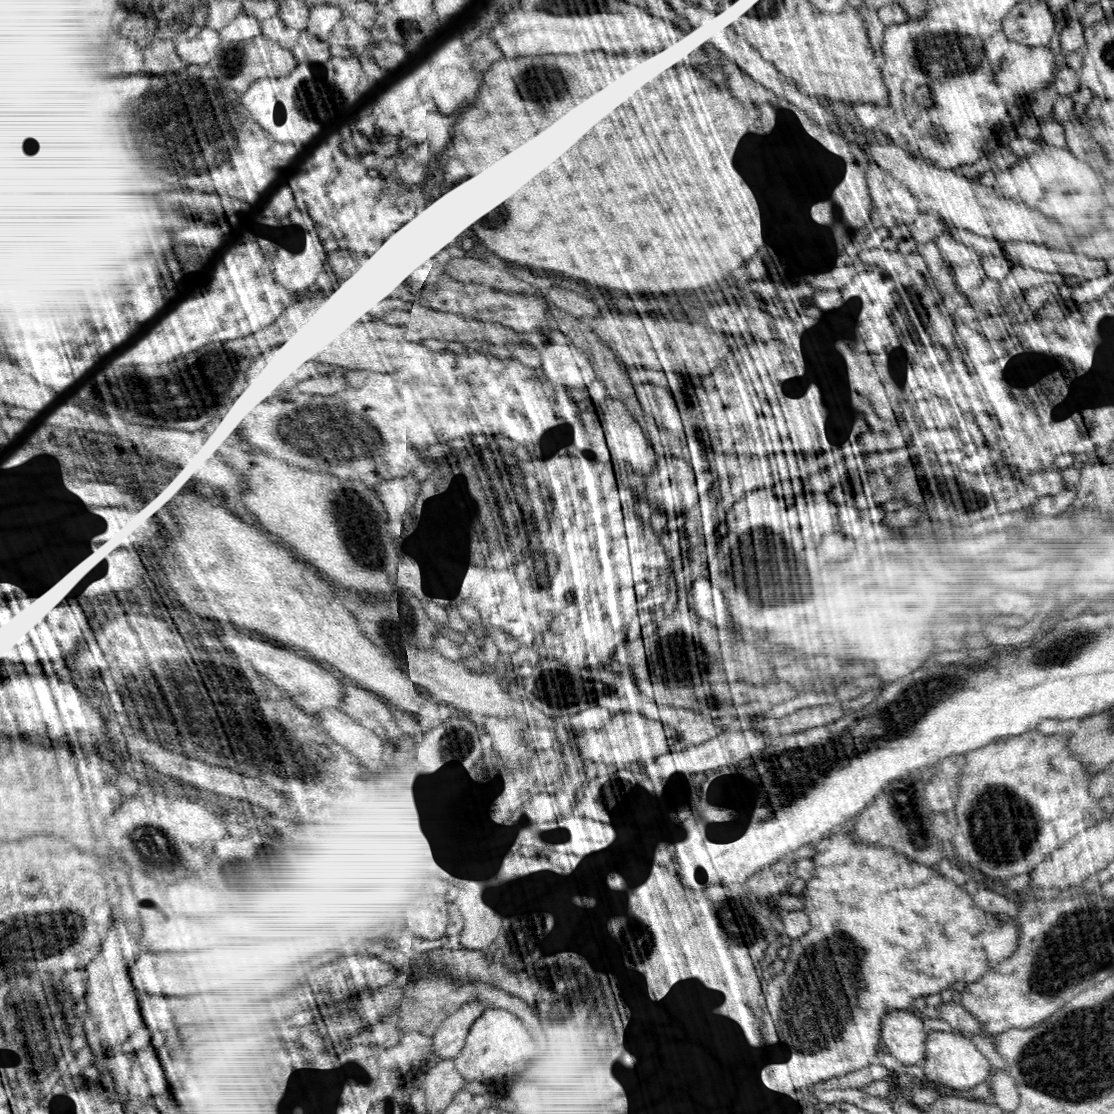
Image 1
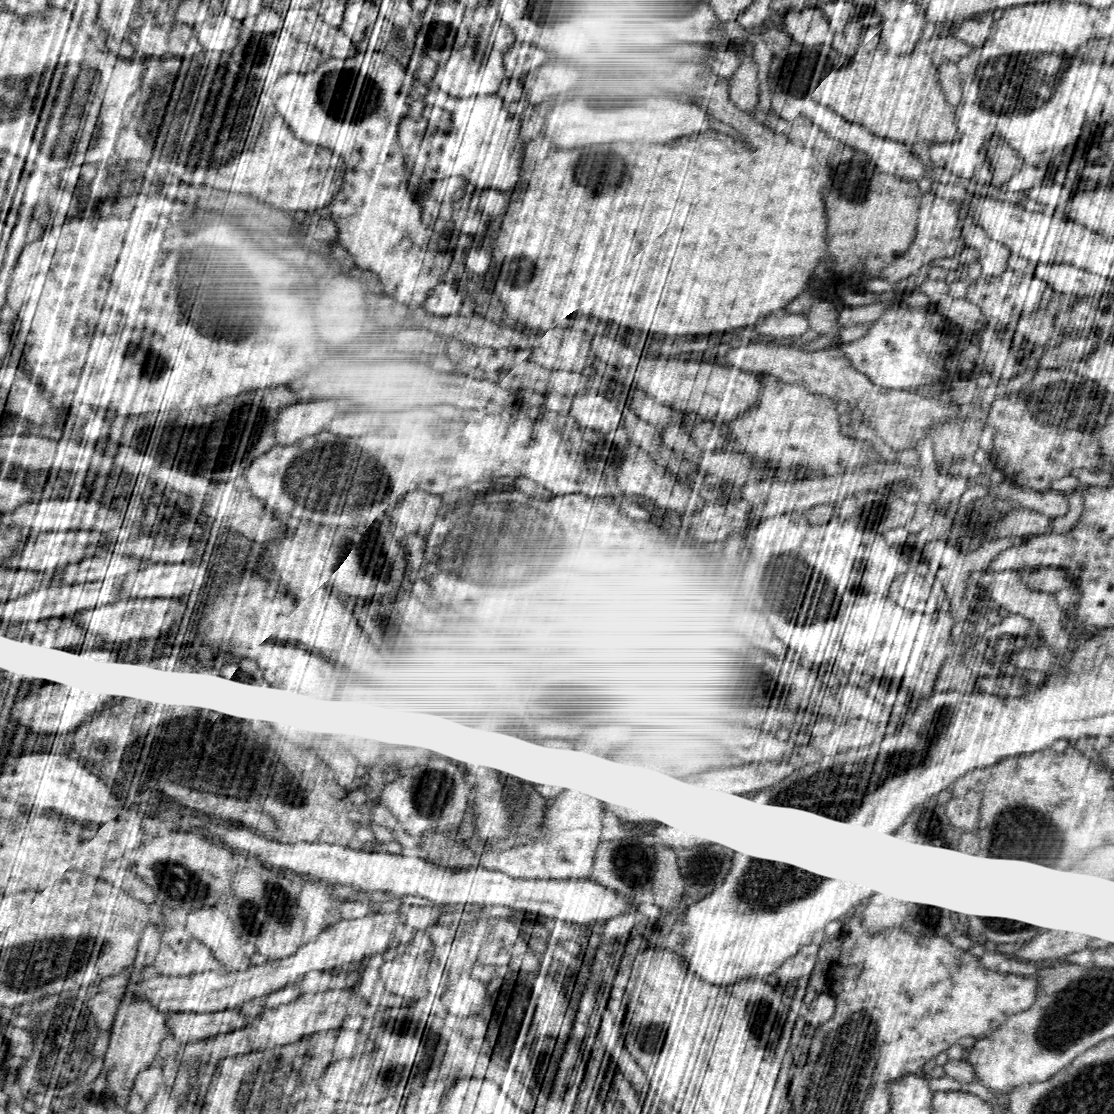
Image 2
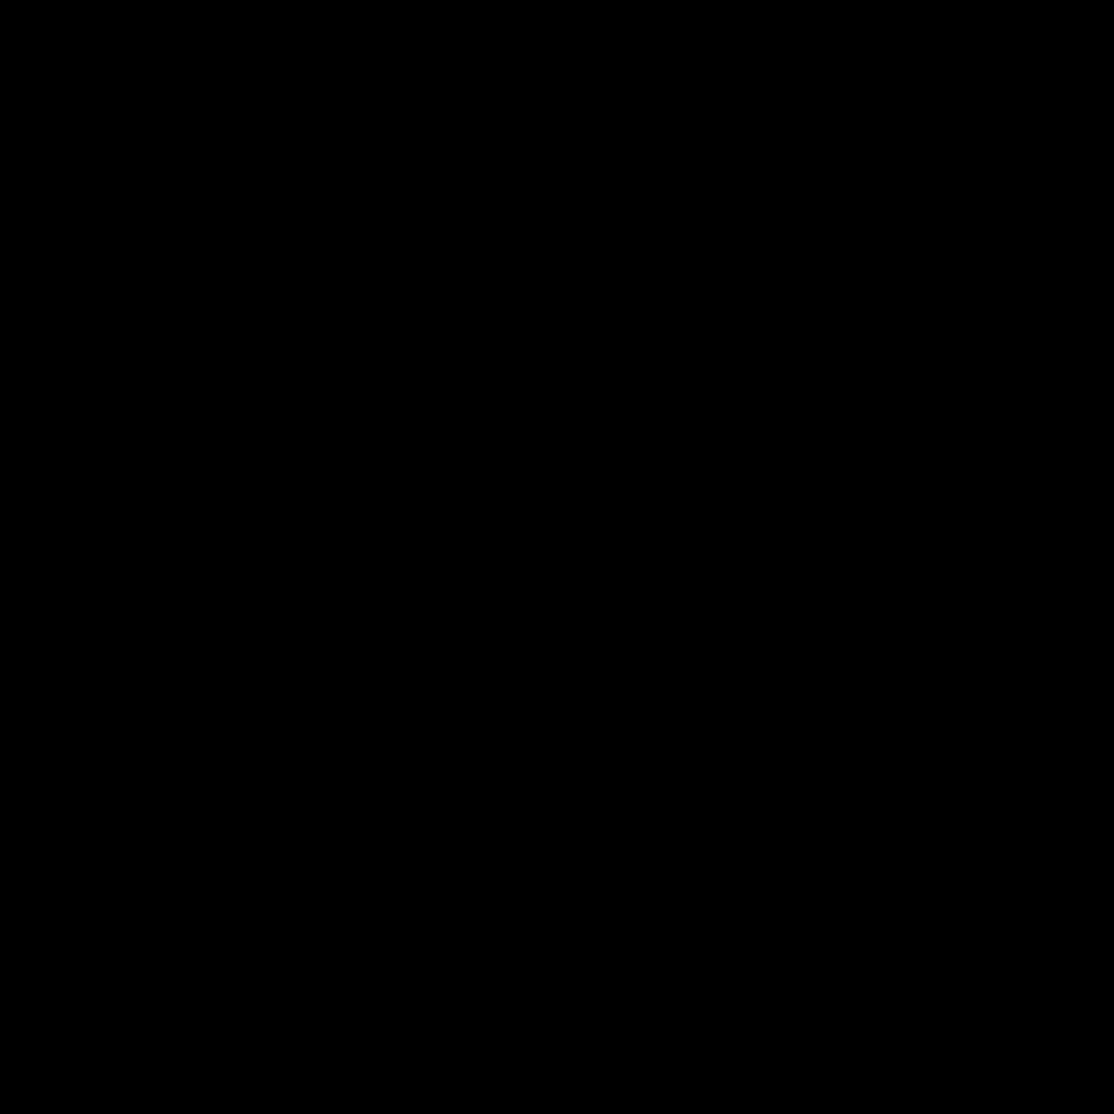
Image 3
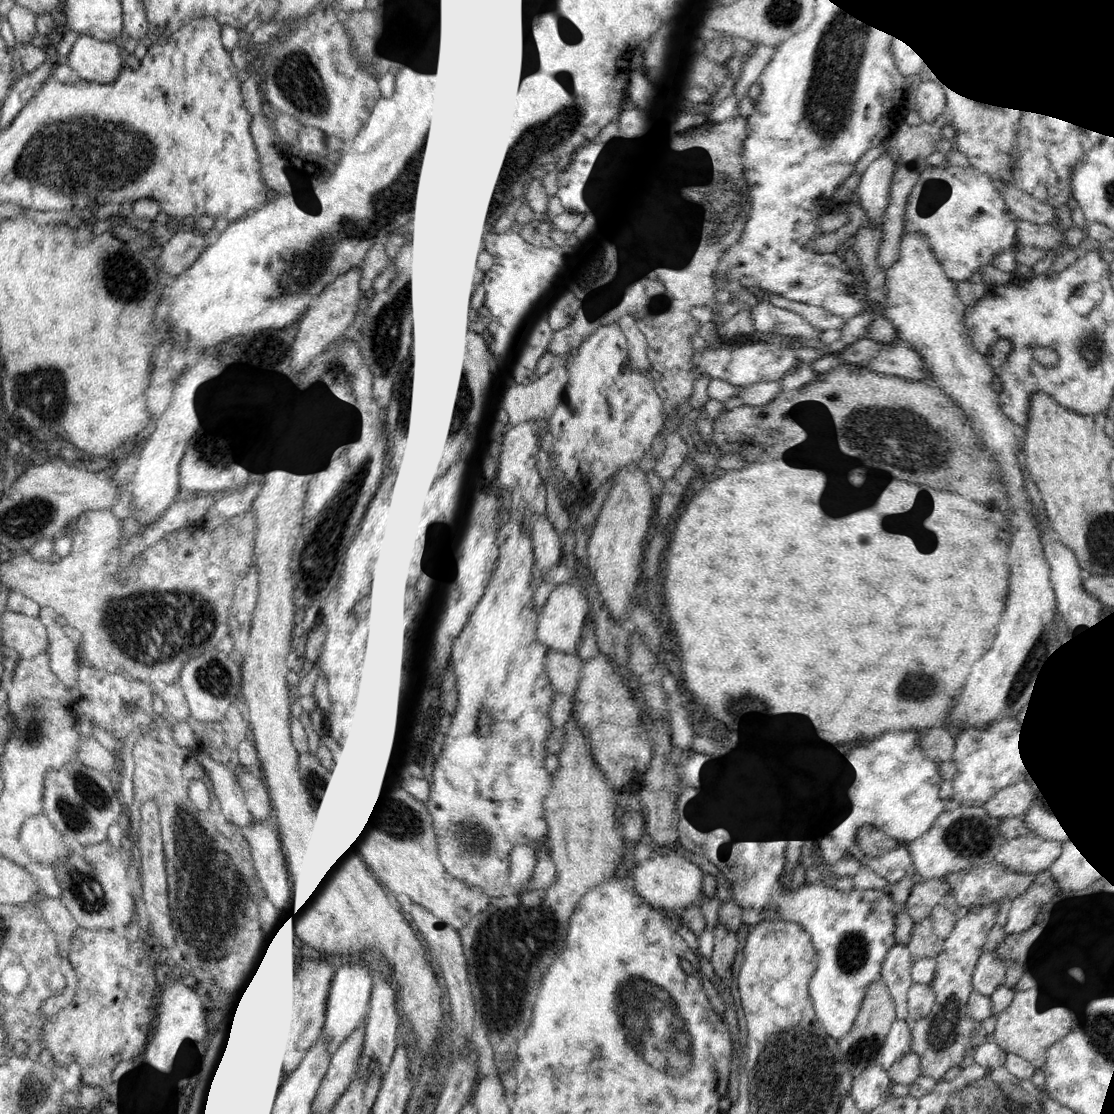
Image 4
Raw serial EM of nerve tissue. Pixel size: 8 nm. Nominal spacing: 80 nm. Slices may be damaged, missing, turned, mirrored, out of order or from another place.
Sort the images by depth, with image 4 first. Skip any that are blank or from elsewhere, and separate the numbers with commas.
4, 1, 2

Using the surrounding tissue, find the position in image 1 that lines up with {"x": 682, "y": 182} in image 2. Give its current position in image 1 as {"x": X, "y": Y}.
{"x": 645, "y": 110}

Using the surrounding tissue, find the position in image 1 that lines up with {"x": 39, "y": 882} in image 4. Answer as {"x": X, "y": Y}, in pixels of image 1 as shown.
{"x": 137, "y": 887}

